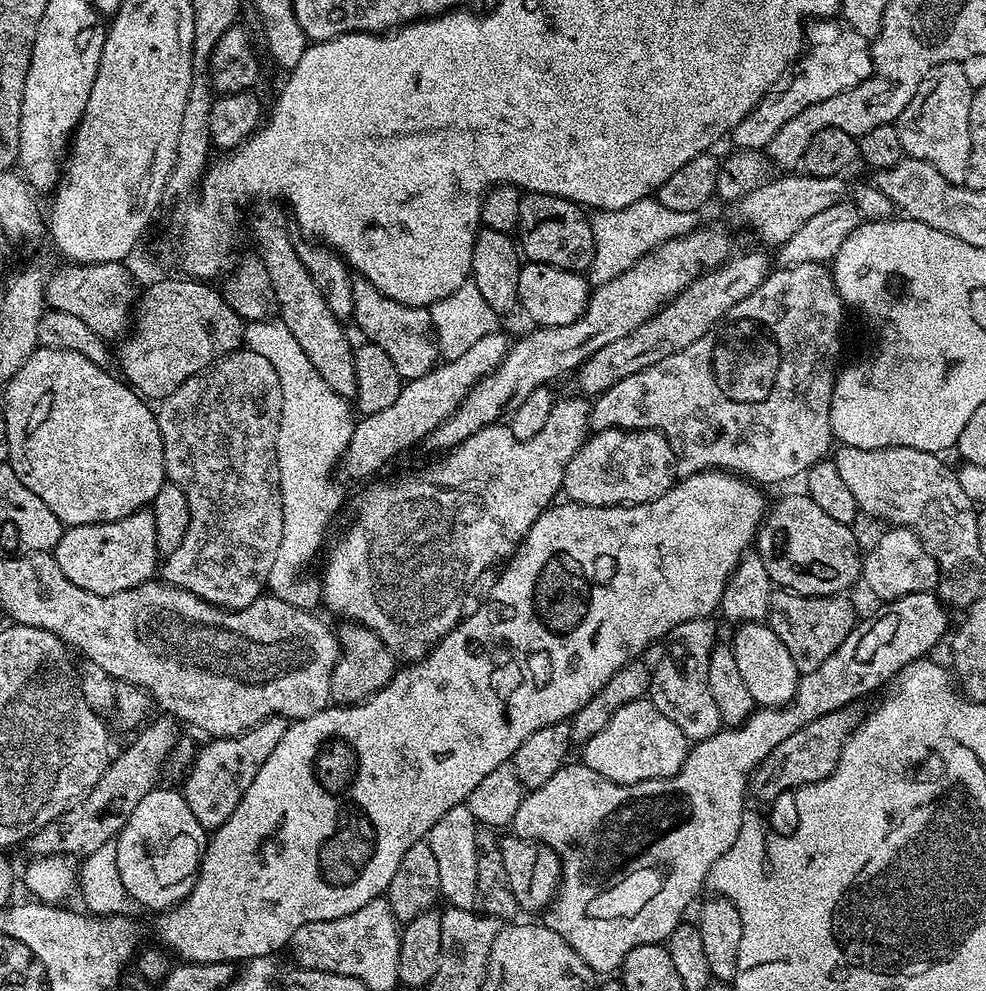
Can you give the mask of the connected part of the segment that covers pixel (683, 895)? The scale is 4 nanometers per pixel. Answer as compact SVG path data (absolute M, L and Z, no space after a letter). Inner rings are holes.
M936 592L906 594L902 598L891 601L887 608L888 612L882 613L869 628L862 629L863 627L861 627L859 631L854 630L851 632L846 638L846 642L842 642L842 646L838 646L838 650L834 654L830 654L830 658L826 658L826 662L822 662L822 666L818 666L818 670L803 673L796 687L796 696L787 706L783 708L757 707L752 715L745 718L740 724L725 727L705 740L695 741L691 745L682 770L678 770L678 774L674 774L670 778L658 778L657 780L647 780L637 784L615 784L606 778L602 778L602 774L594 774L594 770L590 770L582 762L576 762L576 764L568 762L565 763L563 768L558 770L558 774L554 774L554 778L550 778L550 782L531 789L525 795L524 801L518 806L518 814L514 814L512 819L511 831L527 840L535 840L538 844L550 846L560 859L560 887L557 888L556 896L552 899L552 903L548 905L543 913L542 923L550 930L554 930L554 934L562 934L562 938L566 938L566 942L570 942L572 949L592 967L593 972L597 974L603 974L603 972L615 973L620 965L624 963L626 954L630 954L630 950L634 950L643 944L659 944L667 941L669 934L682 923L685 919L684 911L691 906L692 899L700 892L700 887L702 889L705 887L710 874L710 866L714 866L714 862L718 862L718 858L722 858L722 854L726 854L726 850L730 850L730 846L734 846L734 838L738 838L738 830L742 826L742 818L746 815L744 795L746 797L749 795L752 772L760 765L761 760L766 759L770 754L770 750L774 750L774 746L778 746L778 742L790 738L790 734L794 734L794 730L802 730L802 726L814 722L814 718L822 718L822 714L830 714L839 708L855 705L857 702L860 702L856 700L870 695L871 692L878 691L883 684L889 683L888 685L891 685L903 673L906 666L910 666L915 660L925 659L931 653L928 651L944 635L944 639L949 635L948 615L950 615L950 612ZM652 875L658 877L654 881L648 880ZM632 879L640 881L637 884L624 884L627 880Z

